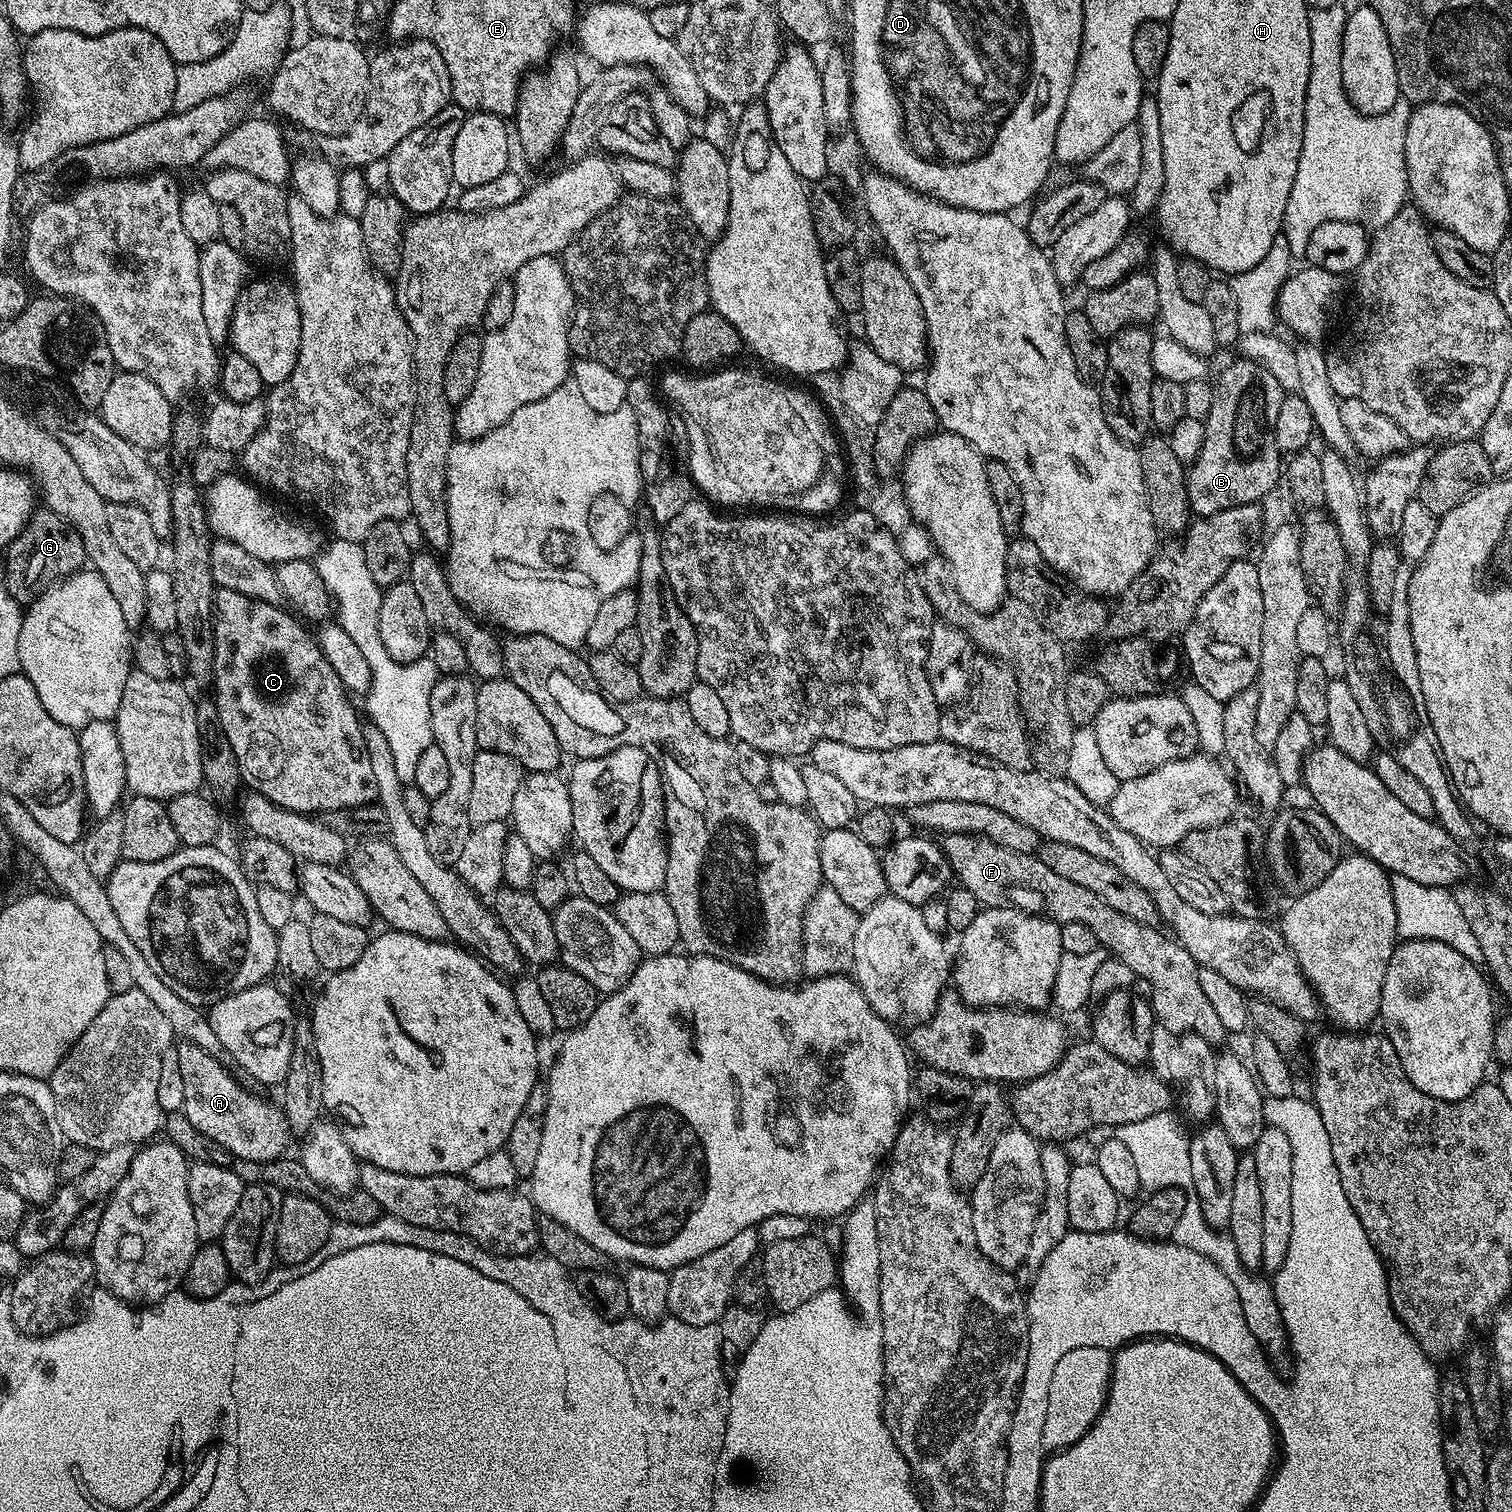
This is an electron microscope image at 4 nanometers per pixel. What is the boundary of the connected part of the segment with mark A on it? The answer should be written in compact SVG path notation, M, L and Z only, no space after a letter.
M185 1042L175 1045L178 1054L178 1067L182 1070L182 1082L186 1082L186 1098L182 1115L190 1118L206 1138L210 1138L219 1148L232 1158L246 1158L250 1162L270 1162L281 1159L288 1148L288 1138L290 1131L287 1118L284 1116L283 1107L271 1104L268 1100L263 1100L260 1096L255 1096L252 1092L247 1092L234 1077L229 1069L210 1056L201 1047Z

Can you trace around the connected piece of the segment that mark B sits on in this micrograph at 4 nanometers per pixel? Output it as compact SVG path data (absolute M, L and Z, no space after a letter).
M1236 358L1236 361L1226 365L1224 373L1214 380L1214 402L1210 405L1210 414L1202 421L1202 450L1187 469L1189 506L1197 517L1213 516L1234 506L1255 504L1277 486L1282 479L1282 453L1272 427L1274 422L1278 422L1278 410L1285 395L1283 386L1278 378L1274 378L1274 374L1270 374L1270 370L1247 358Z

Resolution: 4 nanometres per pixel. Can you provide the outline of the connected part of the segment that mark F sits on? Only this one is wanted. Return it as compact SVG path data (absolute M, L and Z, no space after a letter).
M970 834L943 837L942 847L951 875L960 879L957 880L959 887L970 890L981 905L988 906L994 902L998 908L1026 906L1024 904L1036 892L1045 908L1043 911L1051 919L1060 924L1078 922L1090 929L1101 949L1126 962L1137 977L1150 982L1152 1014L1159 1027L1171 1032L1193 1032L1213 1046L1219 1046L1226 1039L1222 1021L1218 1019L1218 1014L1214 1014L1198 982L1200 965L1190 958L1190 950L1183 948L1169 933L1164 934L1160 931L1163 929L1155 925L1136 922L1119 913L1090 890L1059 876L1035 853L1009 850Z

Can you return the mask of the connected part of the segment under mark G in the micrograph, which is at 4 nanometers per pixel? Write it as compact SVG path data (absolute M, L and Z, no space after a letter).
M44 506L41 509L41 512L40 509L33 511L28 525L20 531L20 537L6 549L8 589L21 606L31 604L46 589L63 580L64 577L81 571L86 564L82 538L72 527L72 523L51 507Z

